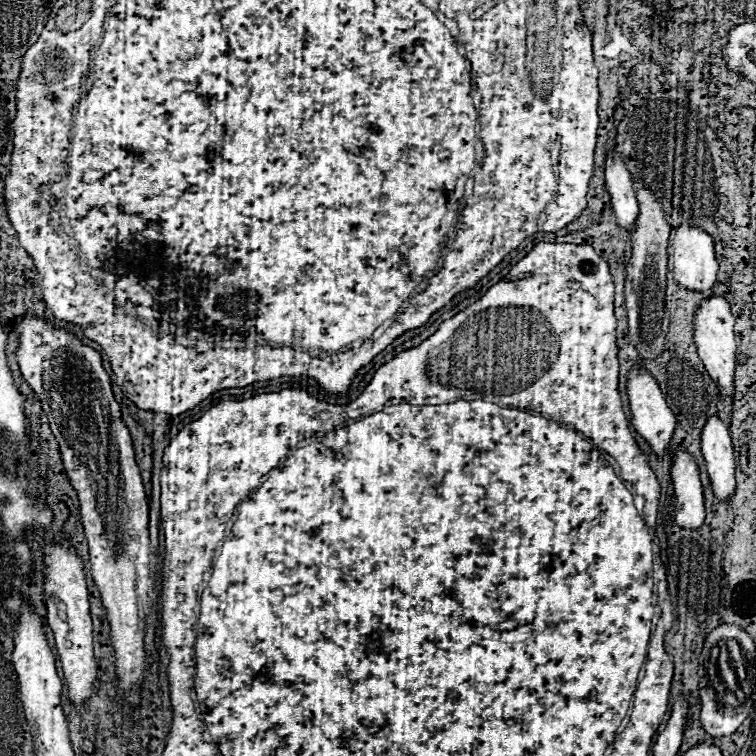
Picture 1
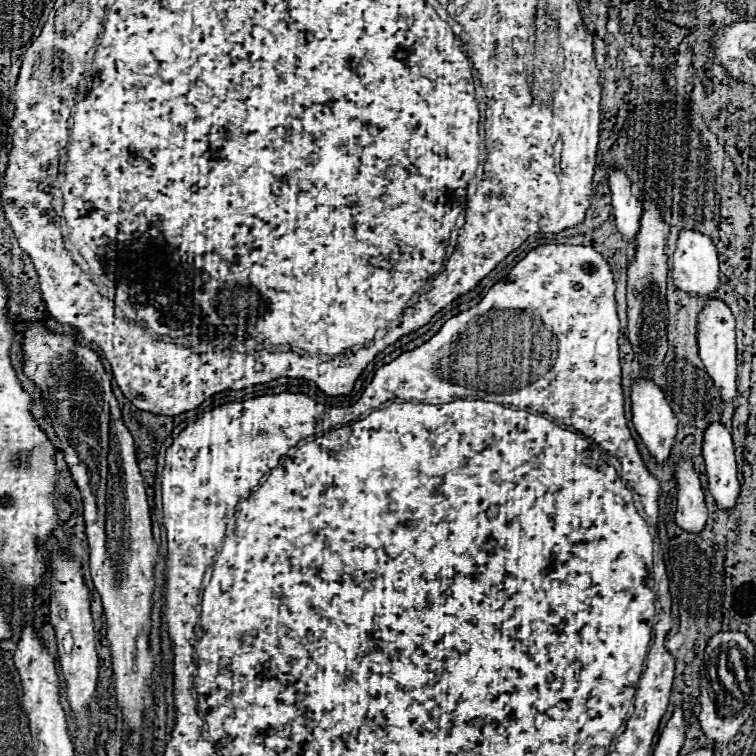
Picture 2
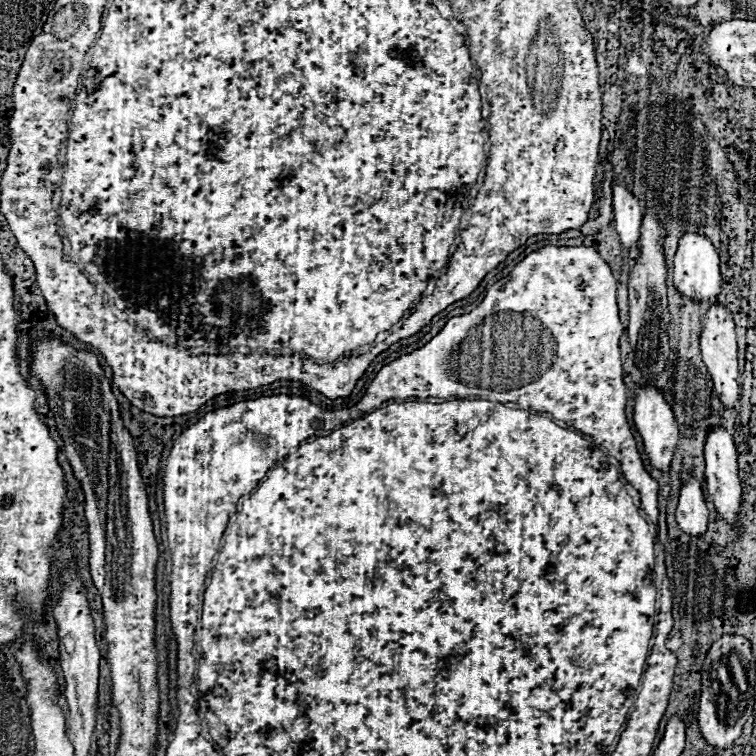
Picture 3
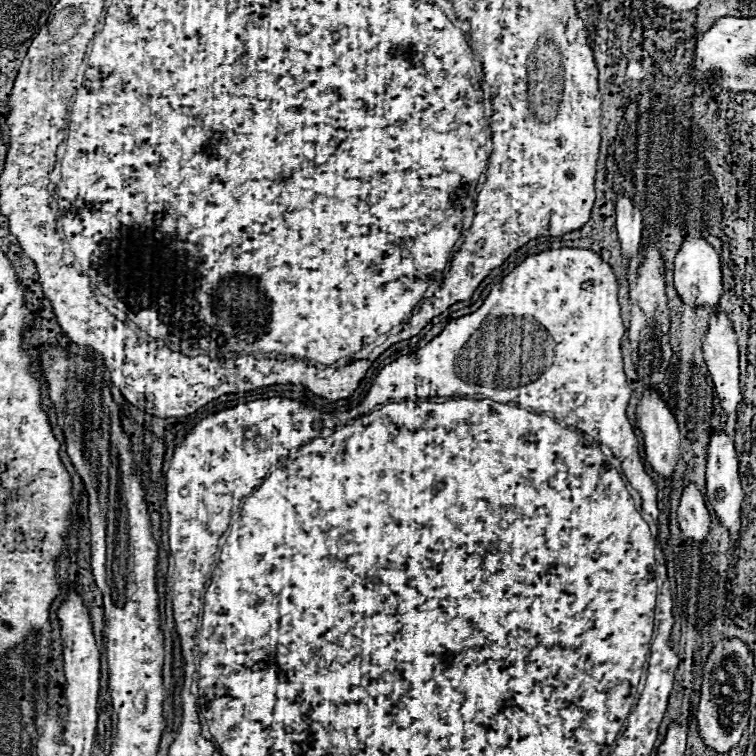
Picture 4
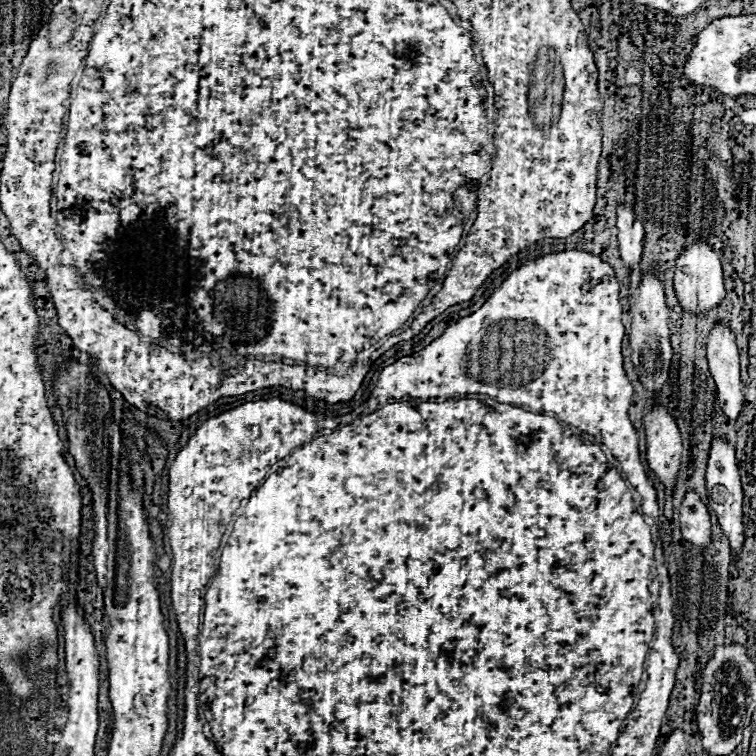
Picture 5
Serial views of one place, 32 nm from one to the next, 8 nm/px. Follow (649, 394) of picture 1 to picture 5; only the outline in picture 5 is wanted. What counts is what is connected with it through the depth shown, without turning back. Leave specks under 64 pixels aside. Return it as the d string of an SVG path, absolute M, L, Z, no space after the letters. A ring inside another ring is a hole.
M654 400L652 402L650 412L644 418L644 426L646 426L646 460L650 470L656 474L656 478L664 484L664 488L668 490L668 494L674 494L676 488L676 478L678 478L678 470L680 470L680 456L682 456L682 438L678 432L676 422L672 420L672 416L658 406Z

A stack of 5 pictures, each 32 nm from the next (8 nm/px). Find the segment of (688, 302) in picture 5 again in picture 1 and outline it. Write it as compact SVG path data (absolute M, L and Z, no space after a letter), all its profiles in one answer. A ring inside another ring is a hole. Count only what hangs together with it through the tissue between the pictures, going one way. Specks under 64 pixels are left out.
M682 224L674 238L674 280L680 288L710 292L716 286L718 262L712 236L700 228Z

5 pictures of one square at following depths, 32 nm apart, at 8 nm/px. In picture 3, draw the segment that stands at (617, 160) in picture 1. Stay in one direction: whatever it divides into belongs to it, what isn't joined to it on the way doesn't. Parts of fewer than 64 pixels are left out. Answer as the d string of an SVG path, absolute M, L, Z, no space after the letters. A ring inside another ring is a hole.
M624 182L612 186L614 190L614 226L620 234L624 250L636 250L642 226L642 208L636 198L624 188Z

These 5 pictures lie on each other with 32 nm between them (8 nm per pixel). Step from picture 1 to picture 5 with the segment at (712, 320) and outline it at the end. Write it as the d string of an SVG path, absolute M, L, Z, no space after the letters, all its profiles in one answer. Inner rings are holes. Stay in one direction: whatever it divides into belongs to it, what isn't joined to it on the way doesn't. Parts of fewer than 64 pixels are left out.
M716 324L706 344L706 358L710 374L716 382L718 404L726 418L736 424L744 408L744 384L740 380L738 348L732 330L726 324Z

